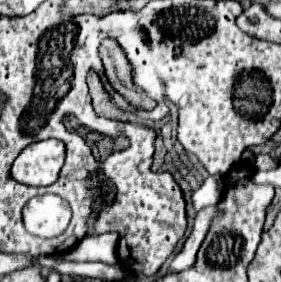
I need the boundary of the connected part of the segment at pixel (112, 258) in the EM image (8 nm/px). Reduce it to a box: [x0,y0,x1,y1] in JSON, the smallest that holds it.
[70,232,118,264]

